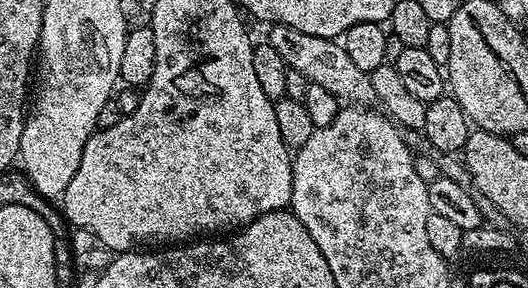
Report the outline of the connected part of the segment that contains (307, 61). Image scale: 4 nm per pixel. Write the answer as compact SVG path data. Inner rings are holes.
M278 23L268 28L267 41L283 57L285 66L291 71L303 73L307 81L315 85L323 85L323 89L335 93L335 97L349 105L373 105L377 103L375 89L371 89L369 72L358 69L347 57L344 46L337 39L311 37L311 33L299 33L299 29L291 29L291 25Z

